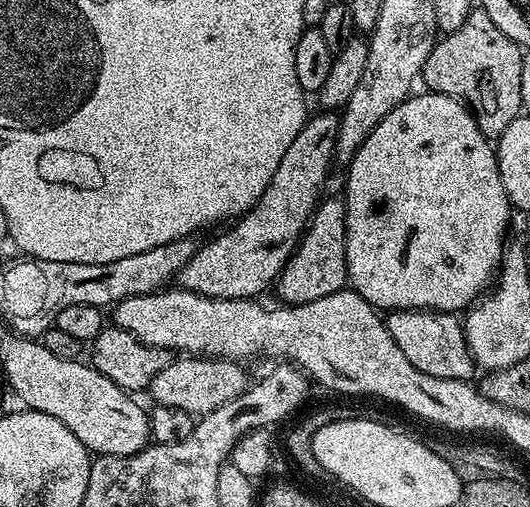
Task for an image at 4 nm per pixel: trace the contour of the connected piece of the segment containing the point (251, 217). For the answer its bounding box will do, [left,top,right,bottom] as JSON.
[178,111,340,299]

